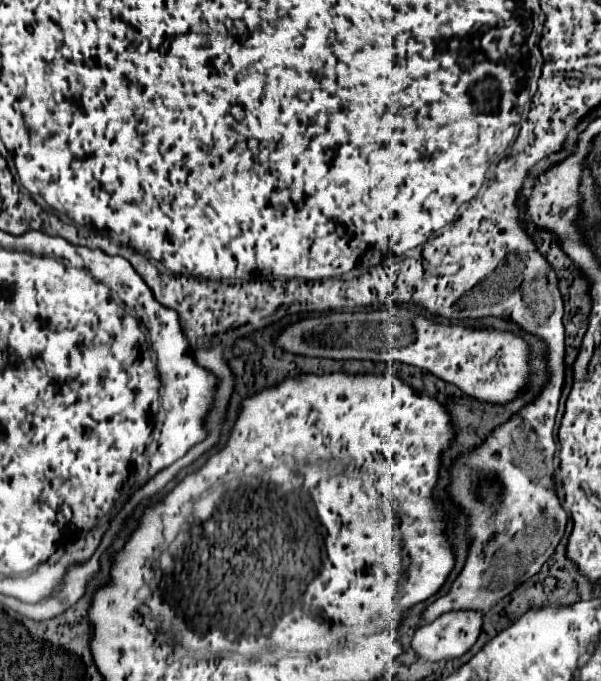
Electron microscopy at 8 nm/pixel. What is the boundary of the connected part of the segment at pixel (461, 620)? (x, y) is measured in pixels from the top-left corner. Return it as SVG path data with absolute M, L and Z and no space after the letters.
M453 611L437 617L433 623L421 625L413 639L411 649L421 661L457 659L467 653L477 641L481 629L481 613Z

